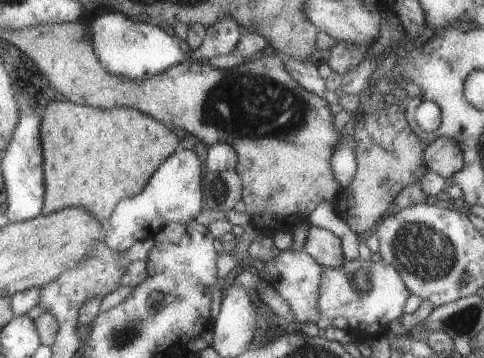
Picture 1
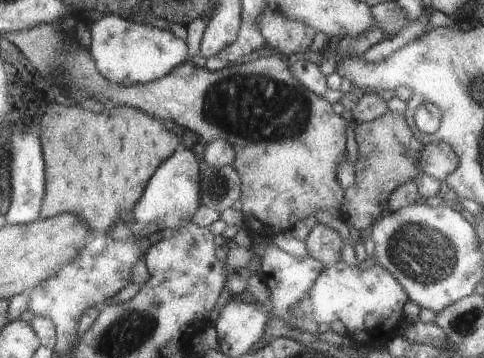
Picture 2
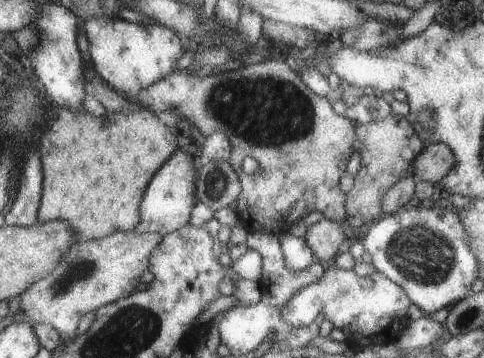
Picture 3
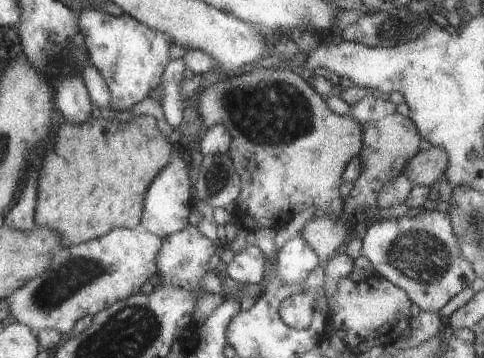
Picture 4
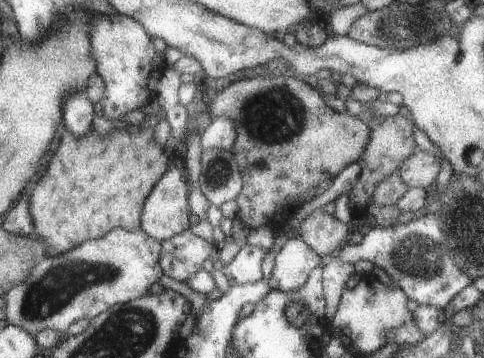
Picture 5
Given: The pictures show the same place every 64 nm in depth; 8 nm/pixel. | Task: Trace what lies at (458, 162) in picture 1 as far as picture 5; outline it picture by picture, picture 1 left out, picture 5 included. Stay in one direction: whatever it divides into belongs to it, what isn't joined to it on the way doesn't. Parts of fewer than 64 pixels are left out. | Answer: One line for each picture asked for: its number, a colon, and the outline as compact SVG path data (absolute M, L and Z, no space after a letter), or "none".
2: M431 142L419 152L417 166L421 170L419 174L427 174L429 178L443 182L451 172L457 170L459 158L447 142Z
3: M425 144L425 148L413 156L411 170L415 180L439 184L453 170L453 164L455 158L445 144Z
4: M423 146L405 166L403 176L415 186L433 186L441 180L449 166L445 150L441 146Z
5: M417 150L401 162L395 174L399 174L399 180L409 188L429 188L429 184L435 182L437 172L441 170L441 160L443 158L431 152Z

